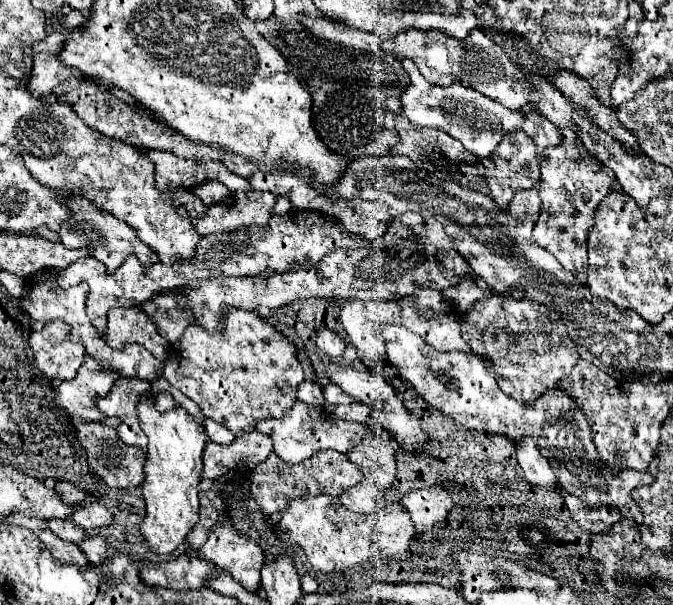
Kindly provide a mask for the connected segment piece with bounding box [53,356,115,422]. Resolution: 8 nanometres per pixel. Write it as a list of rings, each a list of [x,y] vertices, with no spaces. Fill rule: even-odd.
[[[87,356],[83,360],[77,376],[55,388],[55,408],[67,412],[71,418],[79,416],[83,420],[101,422],[105,416],[95,408],[95,398],[107,396],[115,382],[113,372],[103,372],[99,364]]]

